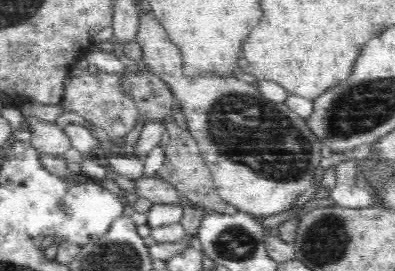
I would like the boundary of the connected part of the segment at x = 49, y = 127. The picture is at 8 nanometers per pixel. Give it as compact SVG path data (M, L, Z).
M26 118L28 131L32 136L31 145L39 152L50 156L63 157L71 149L71 141L56 123L48 123L36 118Z

